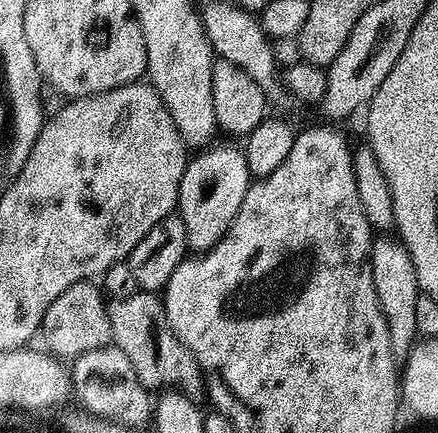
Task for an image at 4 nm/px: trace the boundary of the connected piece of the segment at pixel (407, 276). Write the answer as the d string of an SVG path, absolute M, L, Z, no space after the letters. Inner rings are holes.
M390 237L375 238L370 244L372 285L376 285L376 301L380 301L384 321L388 321L388 341L392 341L392 353L395 359L402 361L419 338L416 329L416 301L420 288L416 277L416 265L412 265L412 257L406 246L397 238L386 238Z

